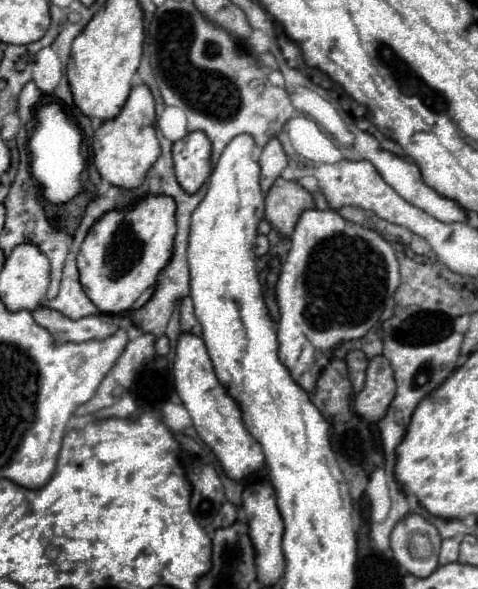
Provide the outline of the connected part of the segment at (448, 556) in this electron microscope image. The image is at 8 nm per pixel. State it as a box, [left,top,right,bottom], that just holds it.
[440,539,460,565]

